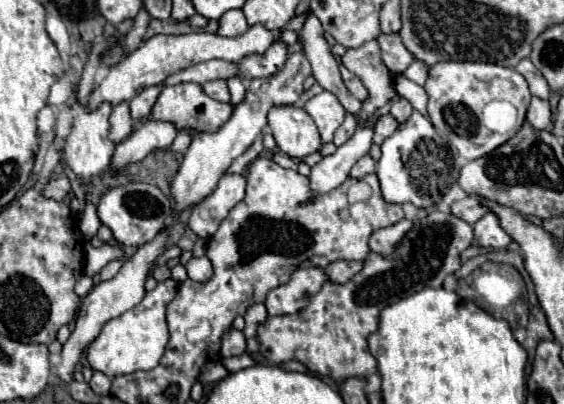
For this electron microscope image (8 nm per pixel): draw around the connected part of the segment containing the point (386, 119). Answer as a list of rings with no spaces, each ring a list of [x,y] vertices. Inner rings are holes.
[[[392,114],[380,116],[378,122],[376,122],[376,126],[374,126],[374,146],[380,148],[382,142],[396,132],[396,128],[398,128],[398,122],[392,118]]]

